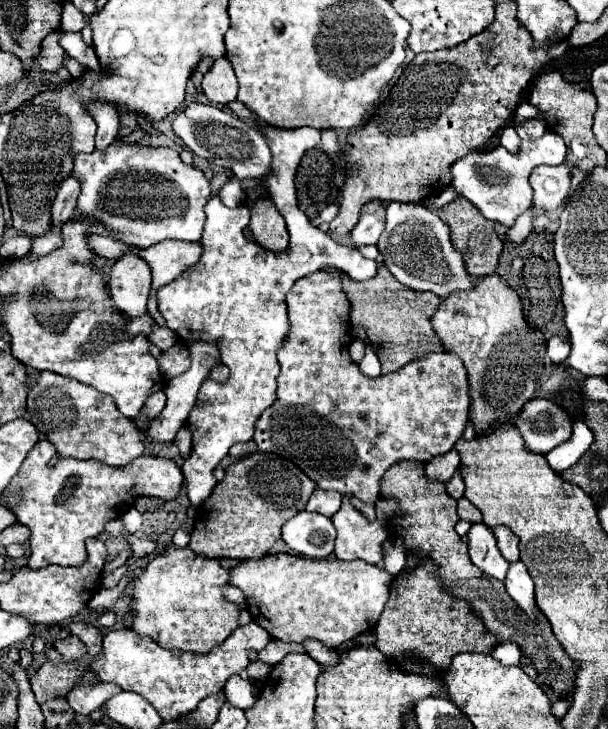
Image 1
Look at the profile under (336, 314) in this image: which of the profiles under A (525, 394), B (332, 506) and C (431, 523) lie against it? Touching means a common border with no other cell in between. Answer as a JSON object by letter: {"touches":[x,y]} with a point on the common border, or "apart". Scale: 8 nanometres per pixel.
{"A":{"touches":[466,377]},"B":{"touches":[331,490]},"C":{"touches":[395,463]}}

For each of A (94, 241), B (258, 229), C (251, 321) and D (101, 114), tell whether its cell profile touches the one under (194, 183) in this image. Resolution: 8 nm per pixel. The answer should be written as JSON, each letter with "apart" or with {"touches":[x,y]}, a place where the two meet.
{"A":{"touches":[118,239]},"B":"apart","C":{"touches":[205,217]},"D":{"touches":[107,145]}}

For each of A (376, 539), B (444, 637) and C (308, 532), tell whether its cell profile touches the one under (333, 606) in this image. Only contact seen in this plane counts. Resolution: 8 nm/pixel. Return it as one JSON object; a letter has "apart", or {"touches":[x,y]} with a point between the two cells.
{"A":{"touches":[358,558]},"B":{"touches":[385,603]},"C":{"touches":[311,557]}}

